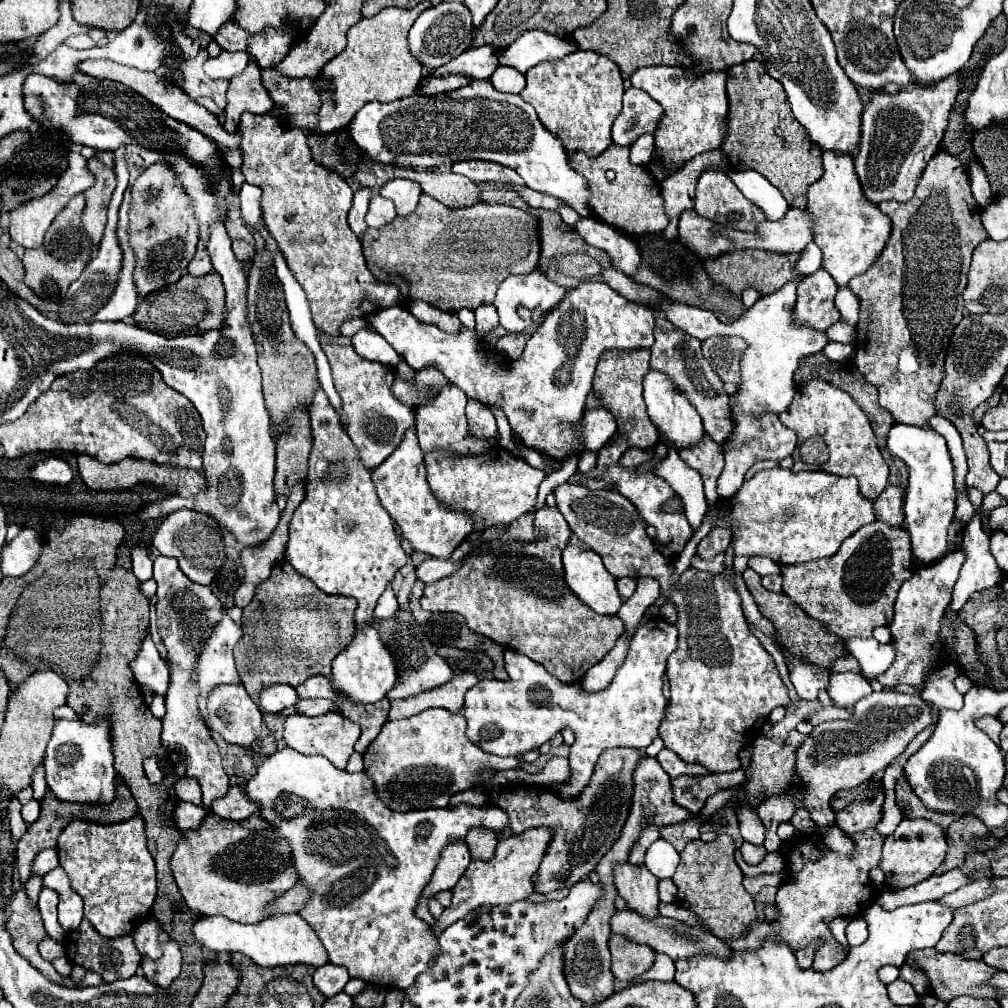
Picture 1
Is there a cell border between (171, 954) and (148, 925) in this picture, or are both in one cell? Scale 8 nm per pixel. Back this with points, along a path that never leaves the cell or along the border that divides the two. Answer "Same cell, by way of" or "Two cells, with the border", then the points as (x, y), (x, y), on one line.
Two cells, with the border (142, 957), (148, 956), (153, 960), (158, 960), (162, 956), (162, 950), (159, 946), (158, 941), (158, 933), (160, 929)

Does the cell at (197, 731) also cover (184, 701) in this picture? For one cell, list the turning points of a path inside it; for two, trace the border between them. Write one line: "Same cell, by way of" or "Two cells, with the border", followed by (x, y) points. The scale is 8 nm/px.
Same cell, by way of (188, 717)

